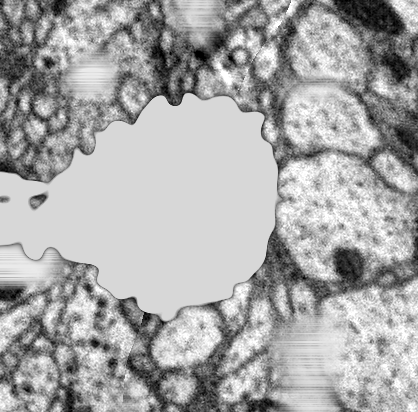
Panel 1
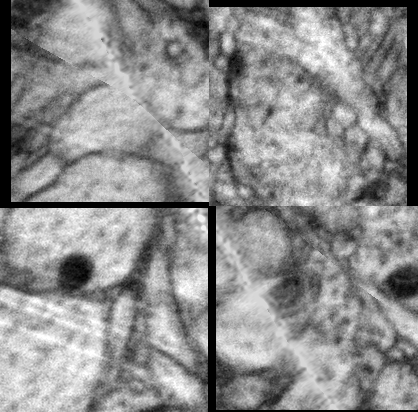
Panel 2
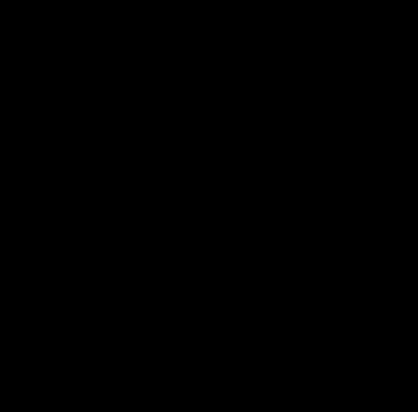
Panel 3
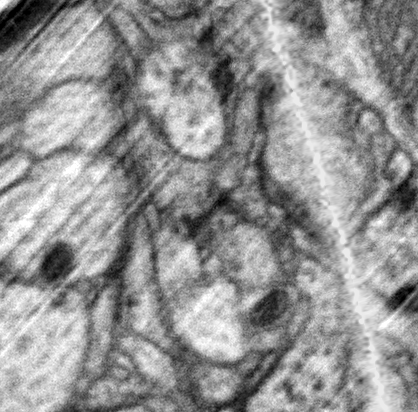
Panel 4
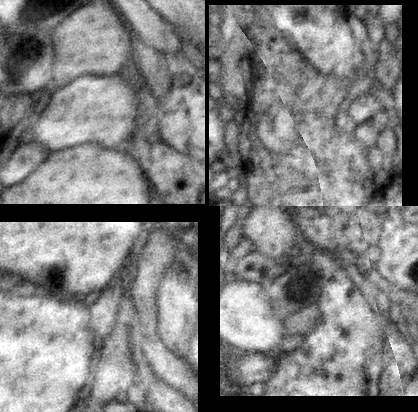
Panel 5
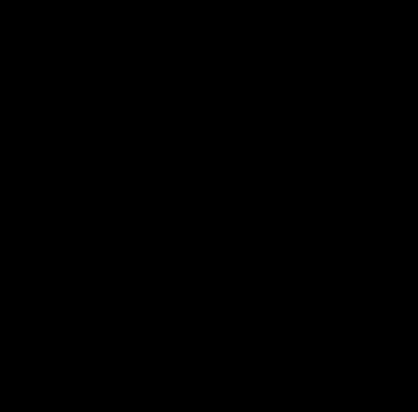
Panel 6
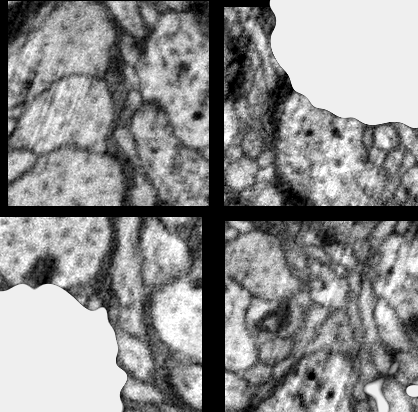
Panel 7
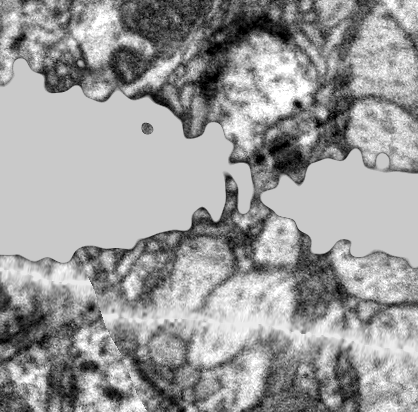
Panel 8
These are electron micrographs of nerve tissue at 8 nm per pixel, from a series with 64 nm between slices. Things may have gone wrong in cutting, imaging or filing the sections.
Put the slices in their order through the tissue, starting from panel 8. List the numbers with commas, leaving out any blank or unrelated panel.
8, 7, 4, 2, 1, 5

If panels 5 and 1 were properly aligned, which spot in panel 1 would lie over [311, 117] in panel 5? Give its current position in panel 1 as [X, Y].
[91, 110]

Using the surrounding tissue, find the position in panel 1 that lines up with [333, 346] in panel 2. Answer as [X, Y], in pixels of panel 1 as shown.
[102, 336]

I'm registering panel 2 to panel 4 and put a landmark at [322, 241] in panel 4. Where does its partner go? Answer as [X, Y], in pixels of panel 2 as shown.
[305, 214]

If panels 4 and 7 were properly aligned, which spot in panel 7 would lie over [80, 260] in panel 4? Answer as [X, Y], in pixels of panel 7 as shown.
[71, 262]

